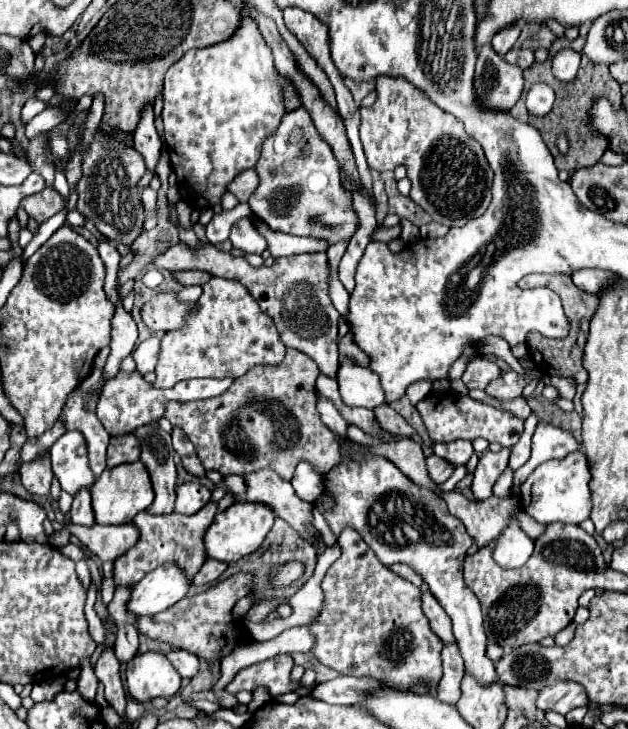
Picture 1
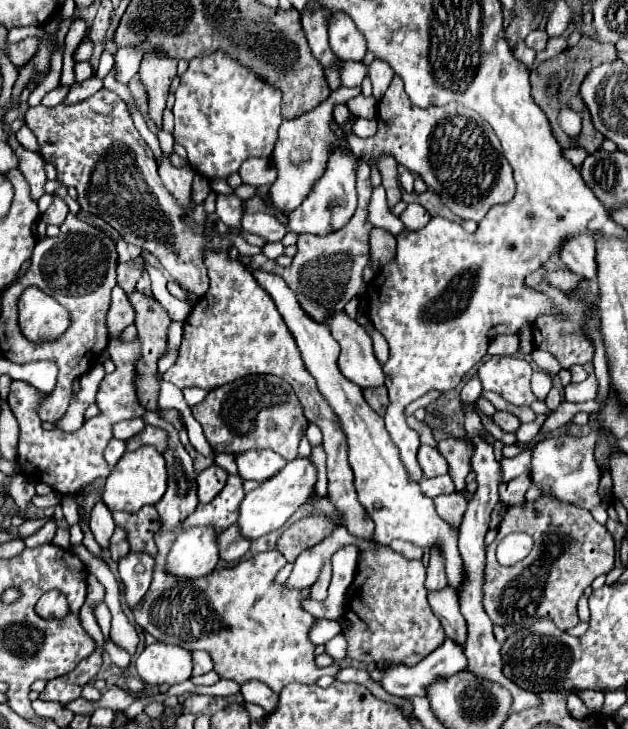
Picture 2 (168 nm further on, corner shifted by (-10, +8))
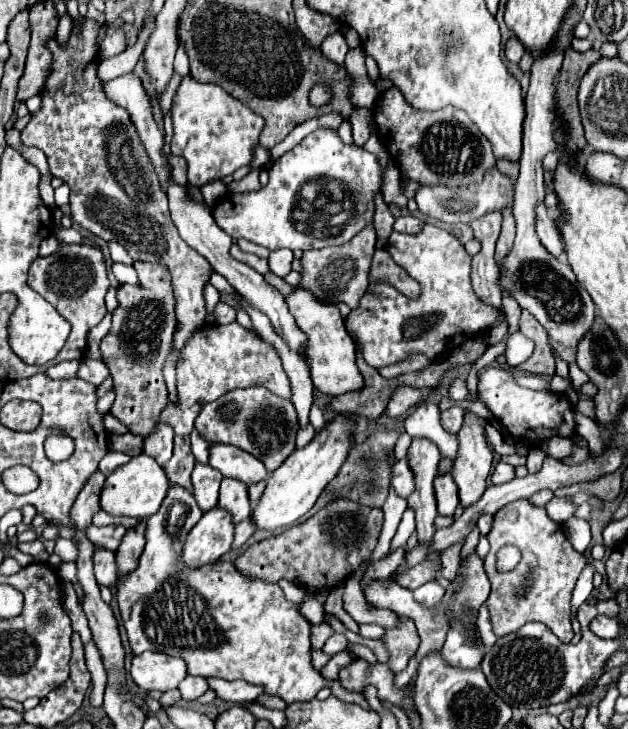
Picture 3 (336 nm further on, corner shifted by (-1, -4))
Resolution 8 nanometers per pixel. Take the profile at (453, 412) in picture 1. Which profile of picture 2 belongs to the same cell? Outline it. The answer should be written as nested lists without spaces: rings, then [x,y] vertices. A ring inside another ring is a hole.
[[[495,412],[495,414],[489,416],[489,418],[491,418],[493,424],[497,424],[503,432],[511,432],[511,434],[515,434],[515,432],[519,430],[519,426],[521,426],[519,418],[517,418],[515,414],[509,414],[509,412]]]

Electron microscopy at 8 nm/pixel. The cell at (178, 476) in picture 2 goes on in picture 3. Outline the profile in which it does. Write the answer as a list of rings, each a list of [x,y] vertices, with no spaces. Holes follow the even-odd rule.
[[[172,486],[166,500],[162,502],[162,508],[148,518],[146,546],[142,556],[138,558],[138,566],[136,570],[124,574],[116,584],[116,598],[132,652],[142,654],[146,650],[152,650],[164,652],[168,656],[178,656],[186,660],[188,674],[192,676],[246,680],[250,684],[262,686],[266,694],[280,696],[288,704],[312,700],[316,692],[326,686],[342,702],[354,702],[362,708],[370,708],[362,694],[346,692],[344,688],[340,688],[338,682],[326,684],[326,680],[318,676],[318,670],[314,670],[314,666],[310,664],[310,622],[298,612],[300,604],[292,604],[284,598],[284,592],[278,584],[246,580],[232,562],[214,562],[206,564],[204,568],[186,568],[182,564],[182,544],[190,528],[194,528],[200,518],[202,510],[198,508],[194,496],[180,486]]]

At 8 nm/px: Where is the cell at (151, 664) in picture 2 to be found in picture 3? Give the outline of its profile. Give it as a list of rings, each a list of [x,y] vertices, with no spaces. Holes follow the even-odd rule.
[[[142,652],[134,656],[130,668],[132,680],[144,690],[172,690],[186,678],[186,662],[162,652]]]

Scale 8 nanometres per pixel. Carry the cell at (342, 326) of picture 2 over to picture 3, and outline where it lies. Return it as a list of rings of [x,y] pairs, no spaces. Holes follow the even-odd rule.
[[[304,288],[292,290],[286,296],[286,304],[298,328],[306,334],[304,356],[306,356],[314,386],[320,392],[330,396],[338,396],[338,394],[346,394],[346,392],[354,392],[362,388],[364,378],[356,366],[356,346],[344,328],[344,320],[340,316],[338,306],[318,300],[310,290],[304,290]]]

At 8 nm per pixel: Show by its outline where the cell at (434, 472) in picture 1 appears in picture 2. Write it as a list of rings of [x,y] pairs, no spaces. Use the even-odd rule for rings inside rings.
[[[421,446],[419,448],[419,454],[417,454],[417,460],[423,468],[423,474],[427,478],[433,478],[433,476],[441,476],[449,470],[447,466],[447,460],[441,456],[441,452],[433,446]]]

